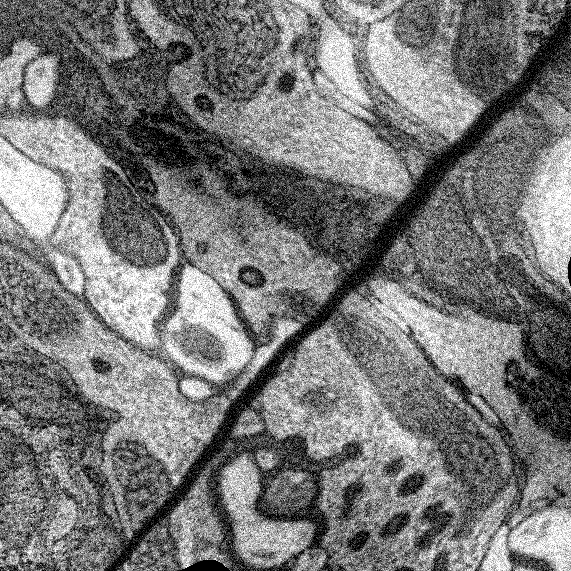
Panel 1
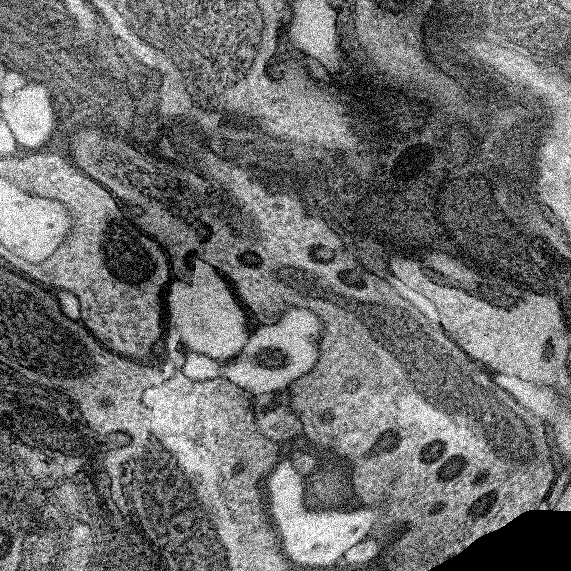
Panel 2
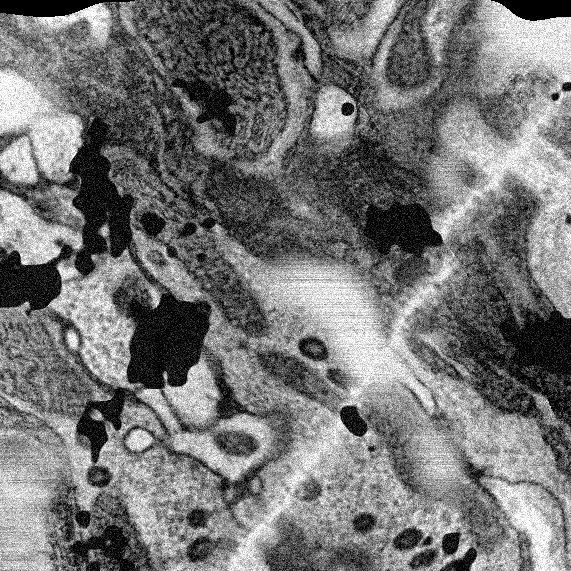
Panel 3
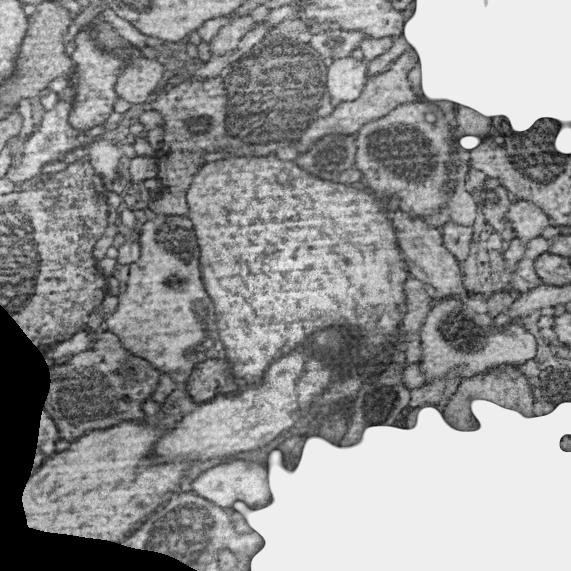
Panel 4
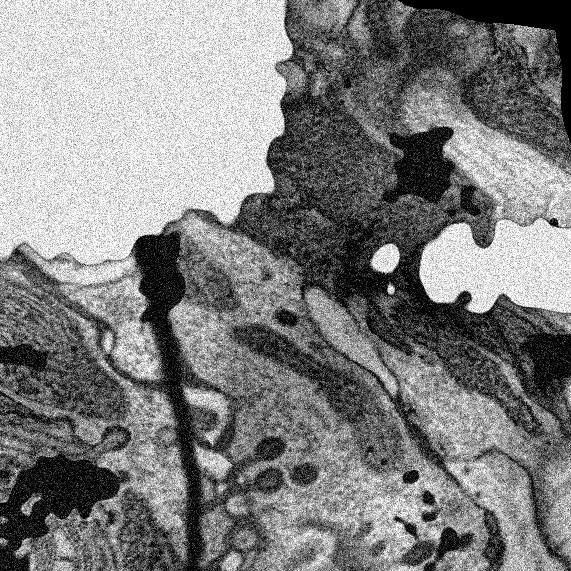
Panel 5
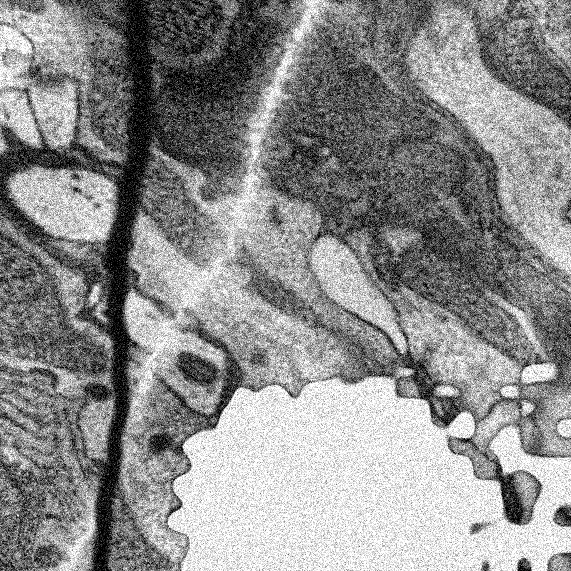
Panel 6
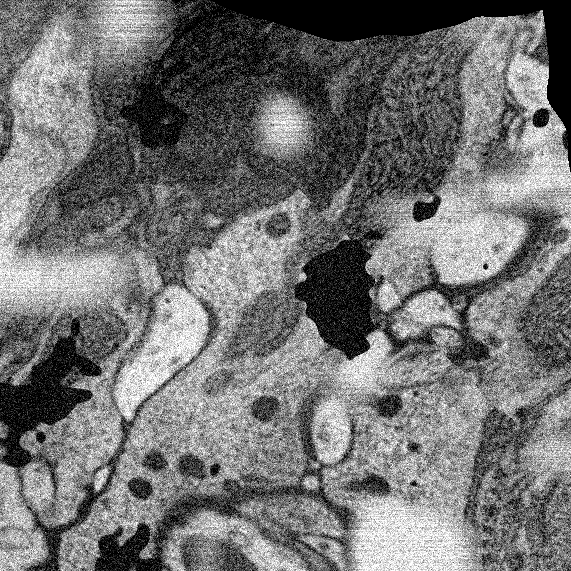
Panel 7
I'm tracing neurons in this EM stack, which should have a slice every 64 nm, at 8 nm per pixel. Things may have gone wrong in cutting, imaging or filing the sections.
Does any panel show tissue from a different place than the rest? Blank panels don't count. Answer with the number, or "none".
4

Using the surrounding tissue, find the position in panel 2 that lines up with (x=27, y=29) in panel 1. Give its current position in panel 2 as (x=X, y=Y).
(x=10, y=66)

